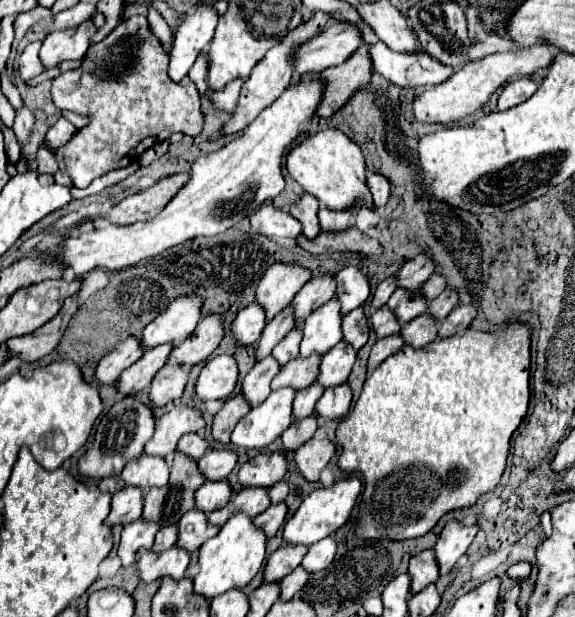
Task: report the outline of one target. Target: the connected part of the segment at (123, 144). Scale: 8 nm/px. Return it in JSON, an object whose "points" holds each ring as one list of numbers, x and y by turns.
{"points":[[132,16,122,22,98,44,92,44,80,64,80,68,62,72,52,80,52,100,60,110,72,110,88,118,88,124,80,128,68,144,56,150,56,160,62,172,70,174,78,188,86,188,94,178,110,172,112,168,124,168,138,162,142,152,158,142,164,142,174,132,198,136,204,128,204,112,200,104,200,92,196,84,186,76,174,82,168,76,168,52,150,28,148,18]]}

